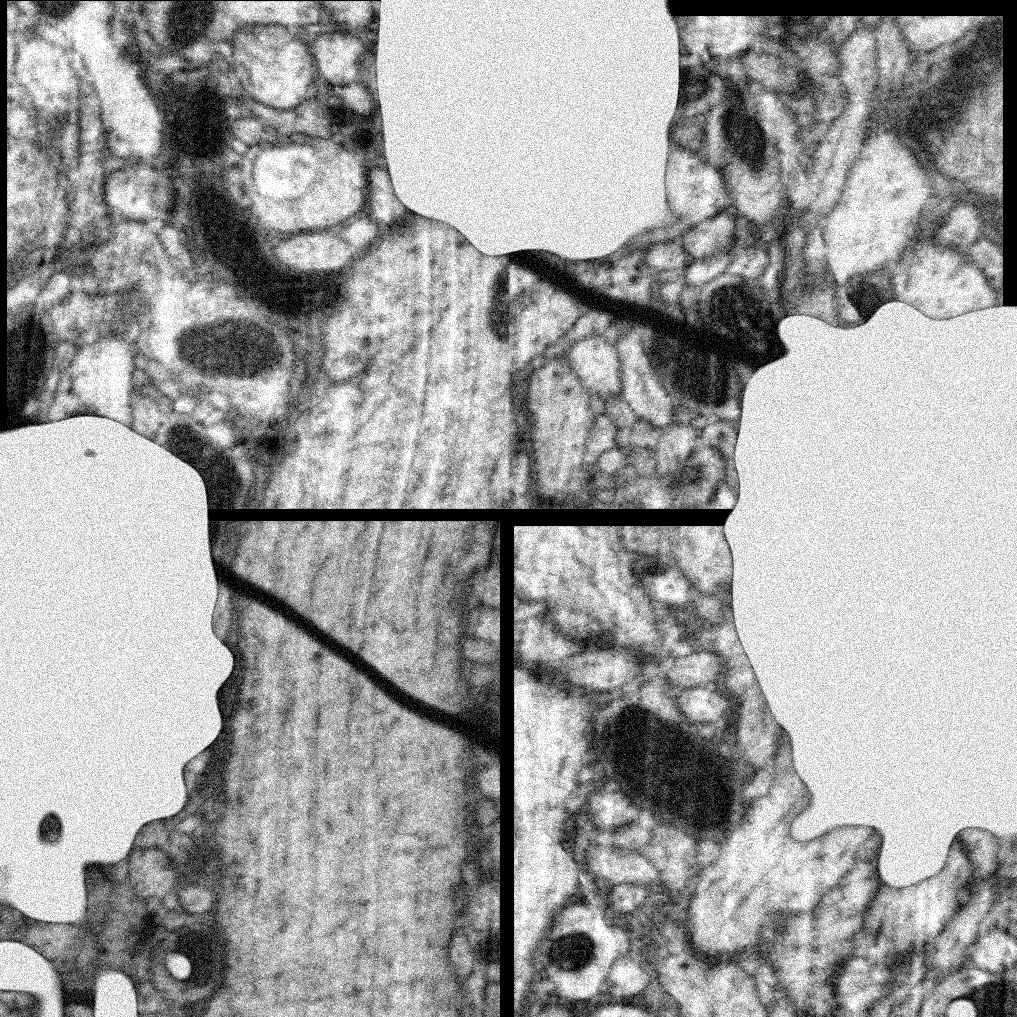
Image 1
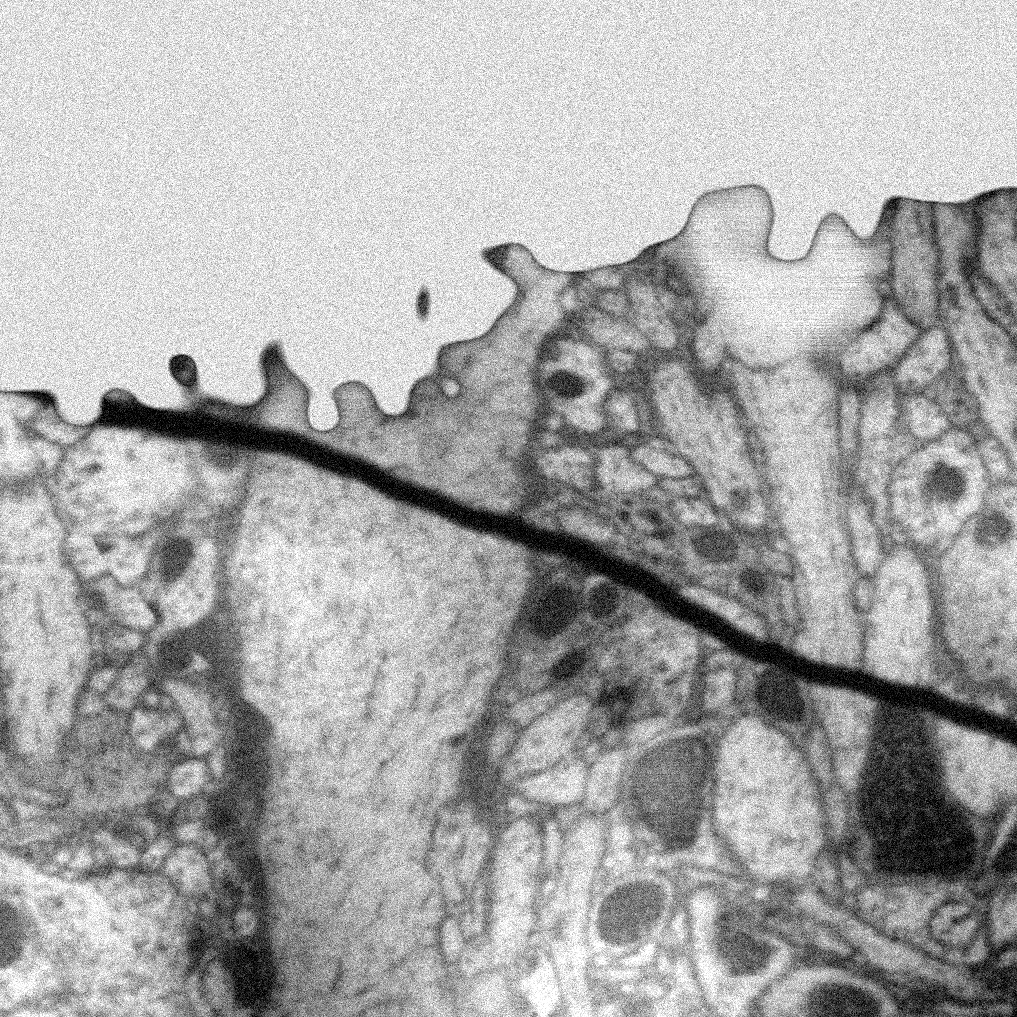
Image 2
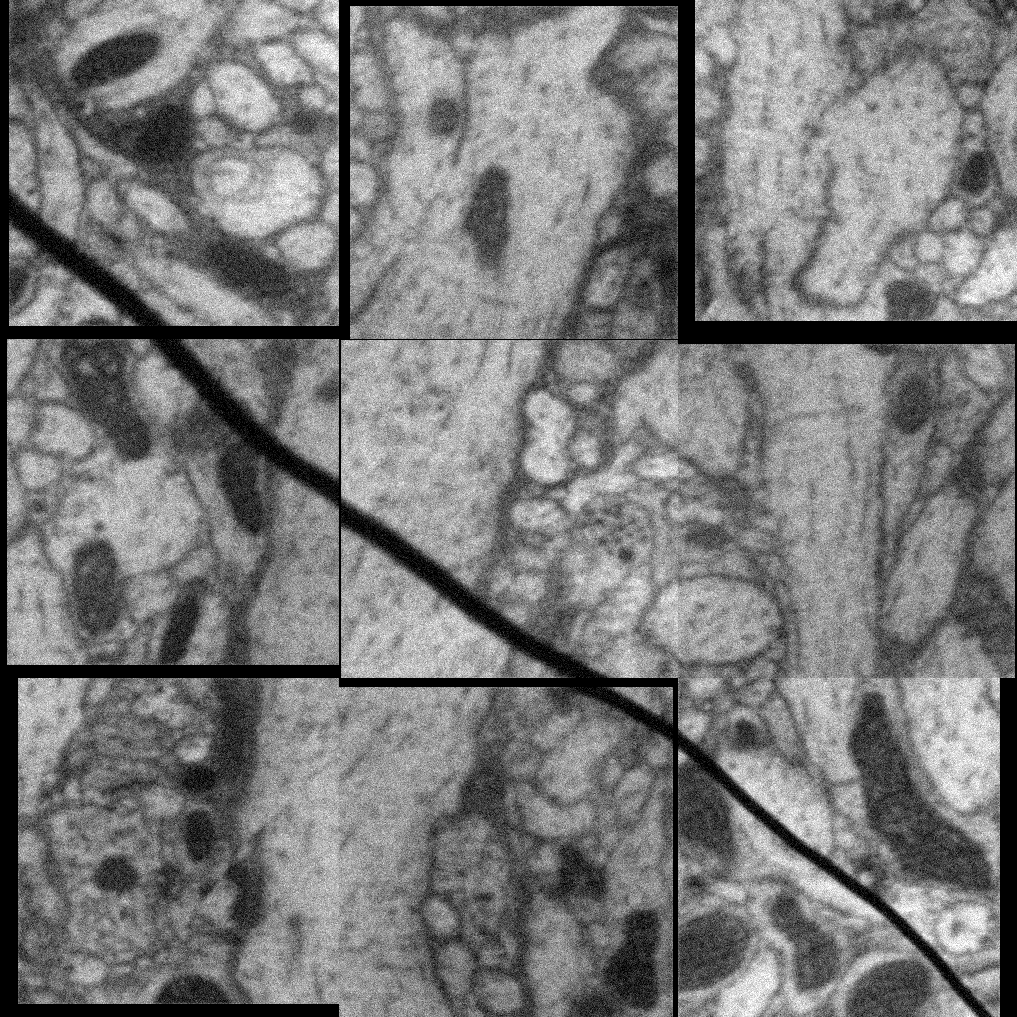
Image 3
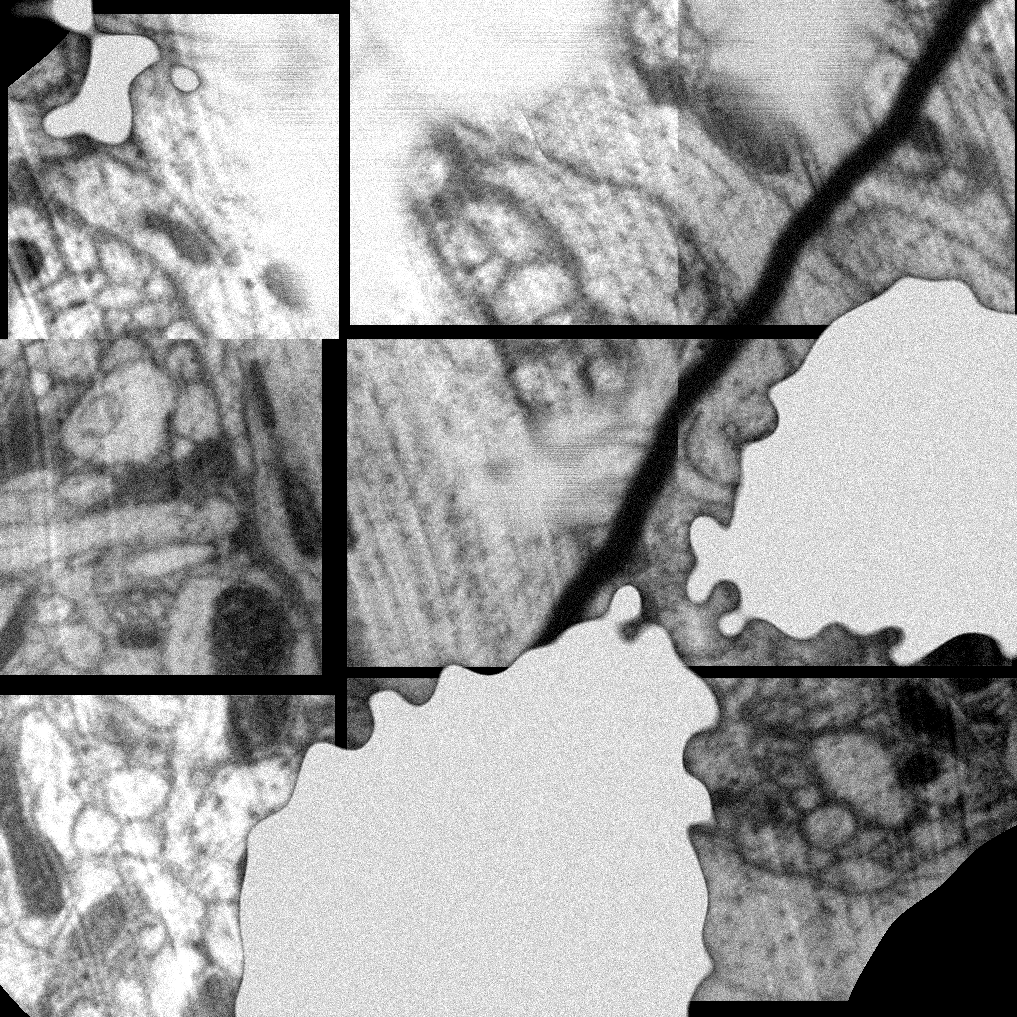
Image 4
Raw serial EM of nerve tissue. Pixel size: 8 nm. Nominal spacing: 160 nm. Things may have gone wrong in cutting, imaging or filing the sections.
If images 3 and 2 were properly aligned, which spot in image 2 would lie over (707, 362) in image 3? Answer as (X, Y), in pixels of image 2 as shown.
(704, 362)

